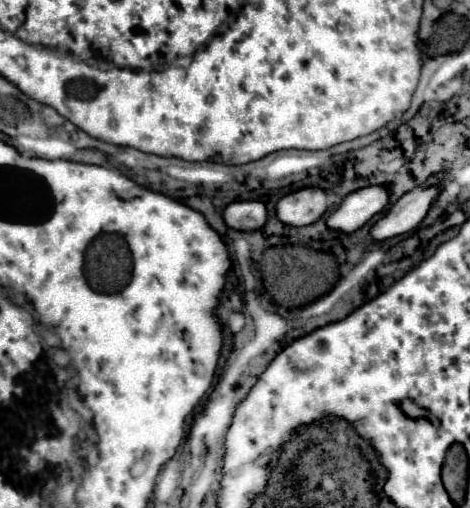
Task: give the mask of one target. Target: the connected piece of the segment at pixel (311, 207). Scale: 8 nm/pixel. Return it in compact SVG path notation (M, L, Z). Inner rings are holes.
M314 187L288 193L276 203L276 217L292 227L310 225L324 211L326 211L326 193Z

